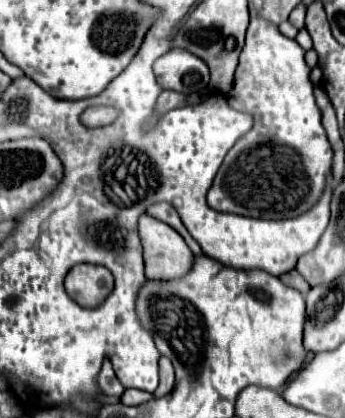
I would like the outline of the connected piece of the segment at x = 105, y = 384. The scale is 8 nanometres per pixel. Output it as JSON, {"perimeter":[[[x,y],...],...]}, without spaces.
{"perimeter":[[[108,369],[108,373],[100,373],[98,375],[98,385],[104,393],[108,393],[110,397],[120,397],[124,393],[124,385],[118,381],[118,377],[114,375],[114,369]]]}

